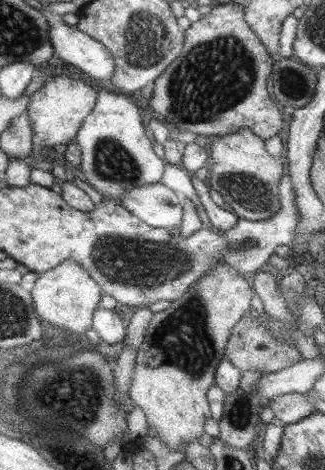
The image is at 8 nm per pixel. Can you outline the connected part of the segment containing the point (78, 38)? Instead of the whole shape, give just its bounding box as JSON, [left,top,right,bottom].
[51,21,114,86]

